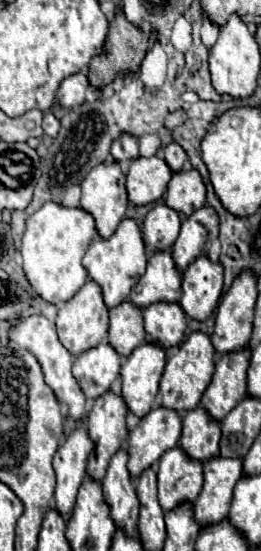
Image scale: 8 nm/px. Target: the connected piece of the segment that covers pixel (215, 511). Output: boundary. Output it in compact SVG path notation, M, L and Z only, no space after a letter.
M212 457L204 463L204 487L194 501L194 519L204 529L204 525L220 523L228 517L232 489L242 477L242 459Z

